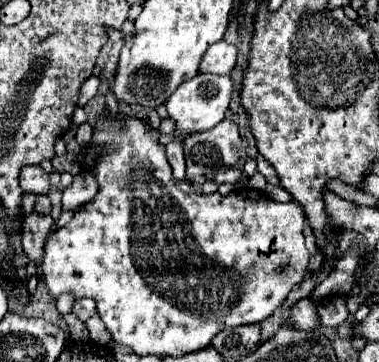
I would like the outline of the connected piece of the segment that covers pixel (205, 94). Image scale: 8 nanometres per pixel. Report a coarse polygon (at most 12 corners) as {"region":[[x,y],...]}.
{"region":[[198,73],[166,103],[176,137],[166,145],[184,179],[183,142],[224,119],[230,77]]}

